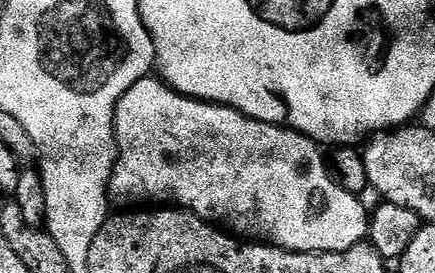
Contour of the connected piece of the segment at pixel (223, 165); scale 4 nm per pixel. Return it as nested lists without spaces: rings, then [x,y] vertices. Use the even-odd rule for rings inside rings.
[[[150,75],[144,77],[139,83],[135,83],[135,87],[131,87],[131,91],[127,91],[127,95],[123,95],[123,99],[117,103],[115,132],[117,134],[117,159],[113,163],[109,191],[116,200],[118,197],[121,201],[141,201],[137,203],[172,203],[174,206],[189,210],[196,217],[216,223],[222,230],[238,238],[260,239],[262,242],[276,245],[278,249],[286,249],[292,253],[342,253],[366,240],[370,214],[367,209],[365,213],[362,198],[358,194],[349,193],[335,180],[326,158],[325,161],[321,158],[320,151],[322,150],[318,142],[304,137],[302,133],[296,133],[293,129],[256,121],[227,105],[214,105],[207,101],[185,97],[182,93],[170,89],[164,81]]]

